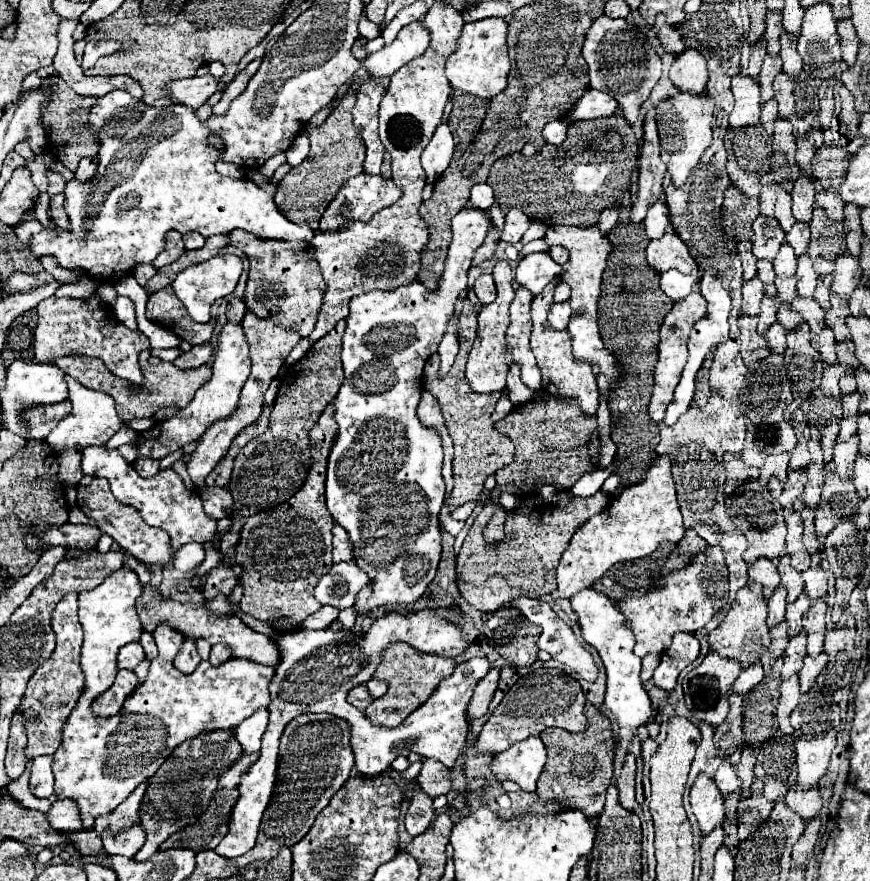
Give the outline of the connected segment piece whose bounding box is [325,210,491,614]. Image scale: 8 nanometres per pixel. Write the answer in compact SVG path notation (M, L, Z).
M463 210L459 212L455 218L453 218L453 242L449 246L449 250L459 250L459 264L447 264L445 266L445 274L439 282L439 290L437 292L429 292L421 282L411 282L409 286L401 286L393 292L381 292L381 290L371 290L371 292L365 292L357 298L351 300L351 314L347 318L347 330L343 334L343 352L341 352L341 360L343 360L343 370L345 370L345 380L339 388L339 394L335 396L333 404L337 406L335 410L335 420L339 424L339 436L331 448L331 454L329 454L329 468L327 468L327 508L331 512L331 516L335 518L335 522L339 526L343 526L353 544L355 544L355 564L365 570L369 576L371 576L371 584L367 588L363 588L357 596L357 610L359 614L363 612L369 612L373 608L379 608L379 606L385 606L385 608L393 608L393 610L409 610L413 608L415 600L421 598L427 590L427 586L433 582L435 578L435 572L437 572L437 564L439 564L439 558L441 558L441 532L439 532L439 512L441 512L441 506L443 506L443 498L445 498L445 482L443 482L443 476L441 476L441 464L443 464L443 446L441 446L441 436L437 434L437 430L433 428L427 428L425 424L419 422L417 418L417 404L421 400L421 382L423 382L423 366L427 362L427 358L431 354L437 352L437 346L445 334L445 328L447 328L447 318L453 314L453 308L455 308L455 302L457 302L457 296L461 294L461 290L467 288L467 270L471 266L471 258L475 254L475 250L483 244L487 232L489 232L489 226L491 226L491 220L489 220L489 214L483 214L481 210Z

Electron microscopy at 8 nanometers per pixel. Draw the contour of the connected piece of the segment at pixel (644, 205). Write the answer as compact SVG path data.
M649 110L645 114L645 136L639 156L639 190L631 206L631 222L643 222L649 206L653 206L661 196L661 182L667 168L659 156L661 146L659 146L655 112Z

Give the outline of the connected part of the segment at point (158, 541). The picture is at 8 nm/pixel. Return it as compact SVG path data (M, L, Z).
M93 478L89 486L77 486L77 504L79 508L97 522L99 530L109 534L125 552L133 554L137 560L145 564L161 564L167 566L171 546L169 546L169 534L161 528L153 528L143 522L141 514L133 506L123 506L109 490L109 482L105 478Z

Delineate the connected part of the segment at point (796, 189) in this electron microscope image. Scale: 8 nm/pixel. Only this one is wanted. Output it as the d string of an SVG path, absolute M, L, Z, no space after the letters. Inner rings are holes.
M801 174L793 186L793 216L799 222L811 222L811 210L815 202L815 188L811 178Z

